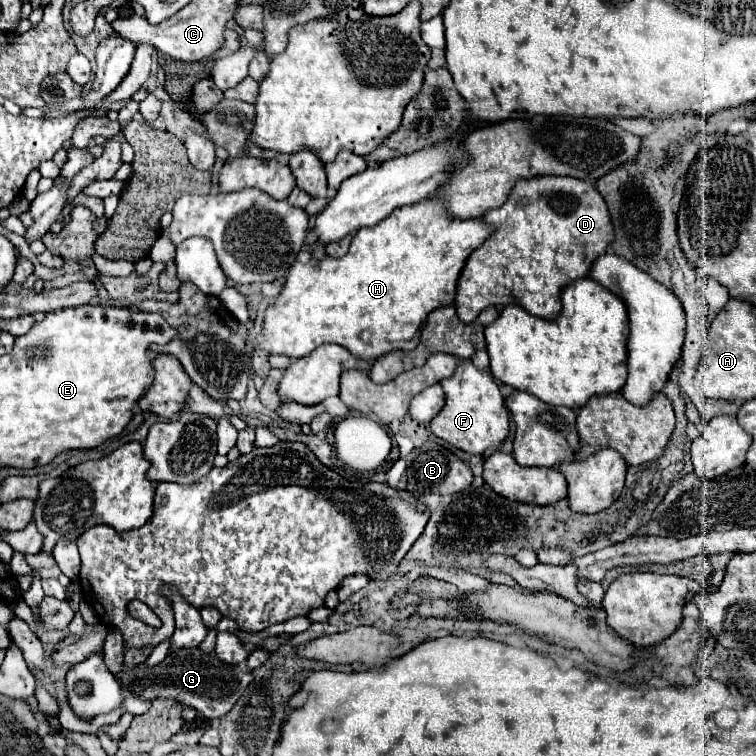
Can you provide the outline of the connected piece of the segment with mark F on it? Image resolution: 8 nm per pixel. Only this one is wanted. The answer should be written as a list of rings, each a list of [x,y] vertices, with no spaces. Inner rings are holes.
[[[471,358],[461,360],[455,374],[439,382],[445,392],[443,410],[431,420],[431,432],[449,444],[469,452],[483,454],[489,446],[499,446],[509,434],[509,412],[493,376],[473,366]]]

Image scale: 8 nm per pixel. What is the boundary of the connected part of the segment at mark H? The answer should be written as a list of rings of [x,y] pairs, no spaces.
[[[435,200],[401,206],[373,228],[361,228],[353,236],[345,256],[327,256],[323,260],[311,258],[307,264],[295,262],[287,270],[281,294],[265,310],[263,328],[255,348],[265,350],[269,356],[283,354],[289,358],[303,358],[317,346],[333,342],[361,360],[375,360],[393,350],[413,350],[419,344],[419,332],[427,316],[441,306],[453,304],[457,278],[465,260],[491,234],[491,228],[481,220],[447,218],[441,208],[443,206]]]

